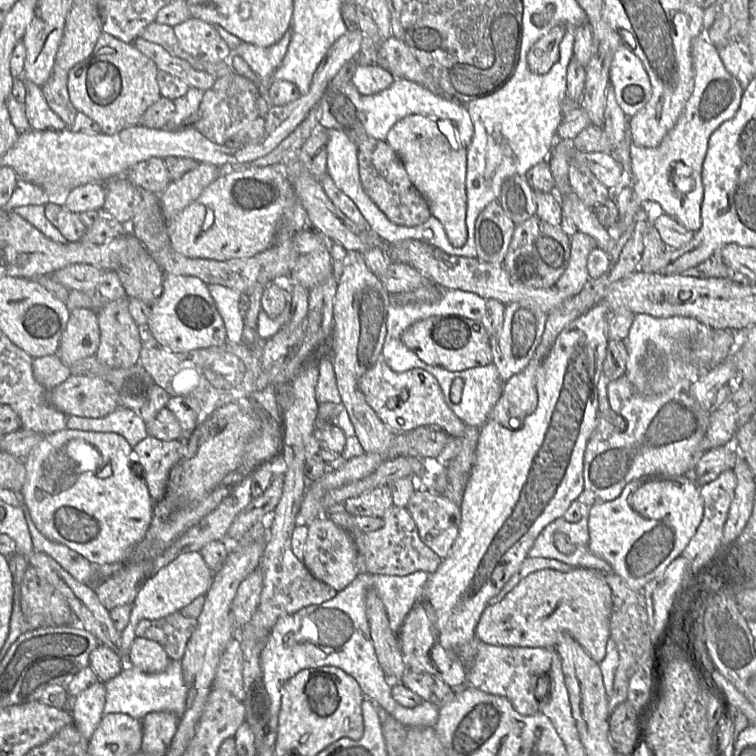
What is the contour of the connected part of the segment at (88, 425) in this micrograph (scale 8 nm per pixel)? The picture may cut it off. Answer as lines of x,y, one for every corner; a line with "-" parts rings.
118,407
101,418
68,417
66,428
89,432
117,433
124,437
132,448
148,436
146,424
142,418
135,411
124,407

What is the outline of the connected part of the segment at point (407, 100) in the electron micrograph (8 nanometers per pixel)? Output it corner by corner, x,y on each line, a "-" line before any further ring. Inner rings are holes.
395,78
394,82
385,90
373,94
361,96
362,112
365,119
372,128
381,129
384,135
400,119
411,115
420,114
438,120
451,121
458,130
462,144
467,148
472,142
474,135
474,125
466,105
448,97
435,94
420,84
404,78

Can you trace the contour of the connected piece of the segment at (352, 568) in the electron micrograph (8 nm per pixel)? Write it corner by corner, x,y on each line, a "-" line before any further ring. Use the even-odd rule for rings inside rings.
318,517
306,524
308,528
304,546
303,564
316,579
337,592
343,590
359,574
358,550
348,532
327,517

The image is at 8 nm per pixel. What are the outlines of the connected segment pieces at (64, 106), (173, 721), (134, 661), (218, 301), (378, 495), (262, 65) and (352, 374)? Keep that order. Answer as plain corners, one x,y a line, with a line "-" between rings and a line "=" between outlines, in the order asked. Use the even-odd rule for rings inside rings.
54,66
49,79
41,89
48,106
66,123
67,127
72,128
78,111
69,98
68,73
=
150,712
141,720
142,743
140,751
151,755
164,755
177,730
179,717
174,713
=
136,637
127,653
127,663
145,673
160,673
167,669
170,659
155,641
=
209,284
207,287
223,320
227,341
241,343
244,315
239,307
240,293
218,284
=
379,486
346,499
343,505
352,516
383,518
393,506
393,500
389,486
=
291,29
284,37
269,47
242,42
233,54
240,56
258,77
260,95
266,97
272,75
282,63
291,40
=
349,252
341,277
337,283
333,304
333,327
326,348
330,352
341,405
348,413
355,436
364,452
384,453
395,433
386,427
368,405
359,388
360,378
379,358
387,333
390,294
379,278
367,267
361,252

